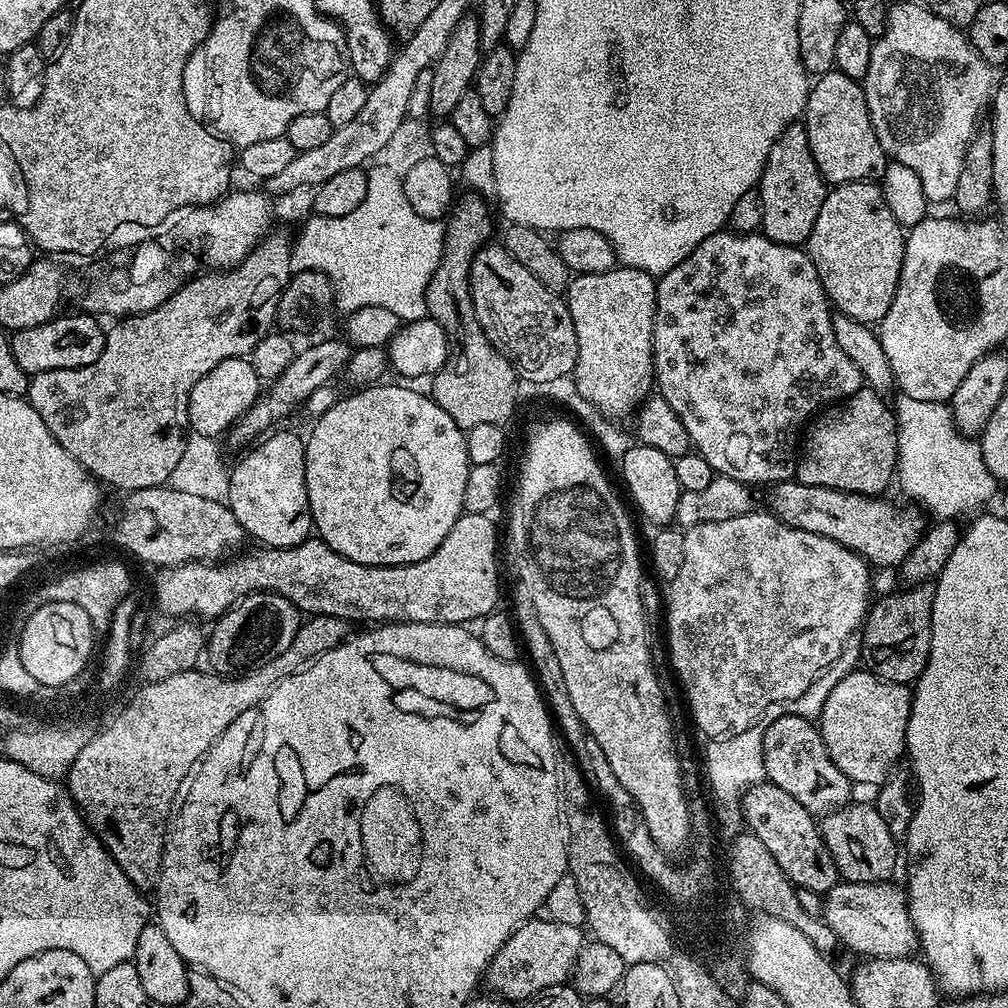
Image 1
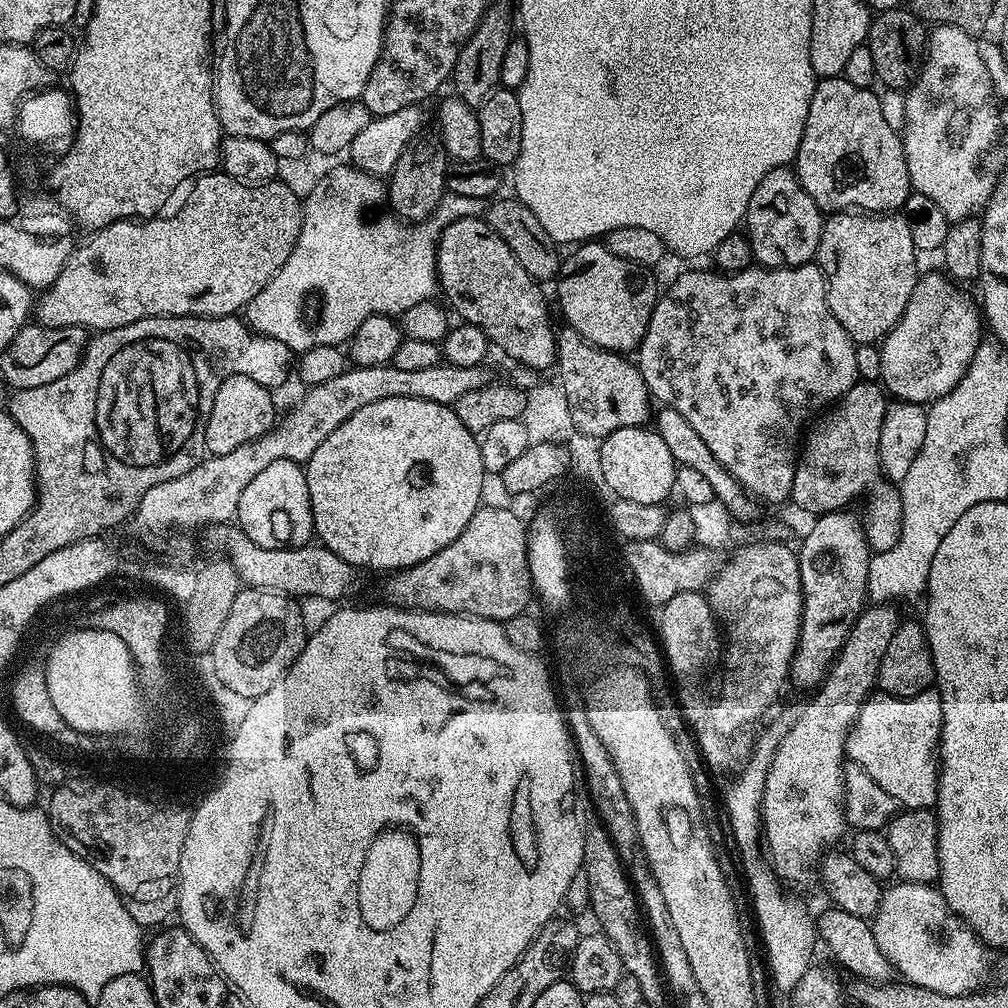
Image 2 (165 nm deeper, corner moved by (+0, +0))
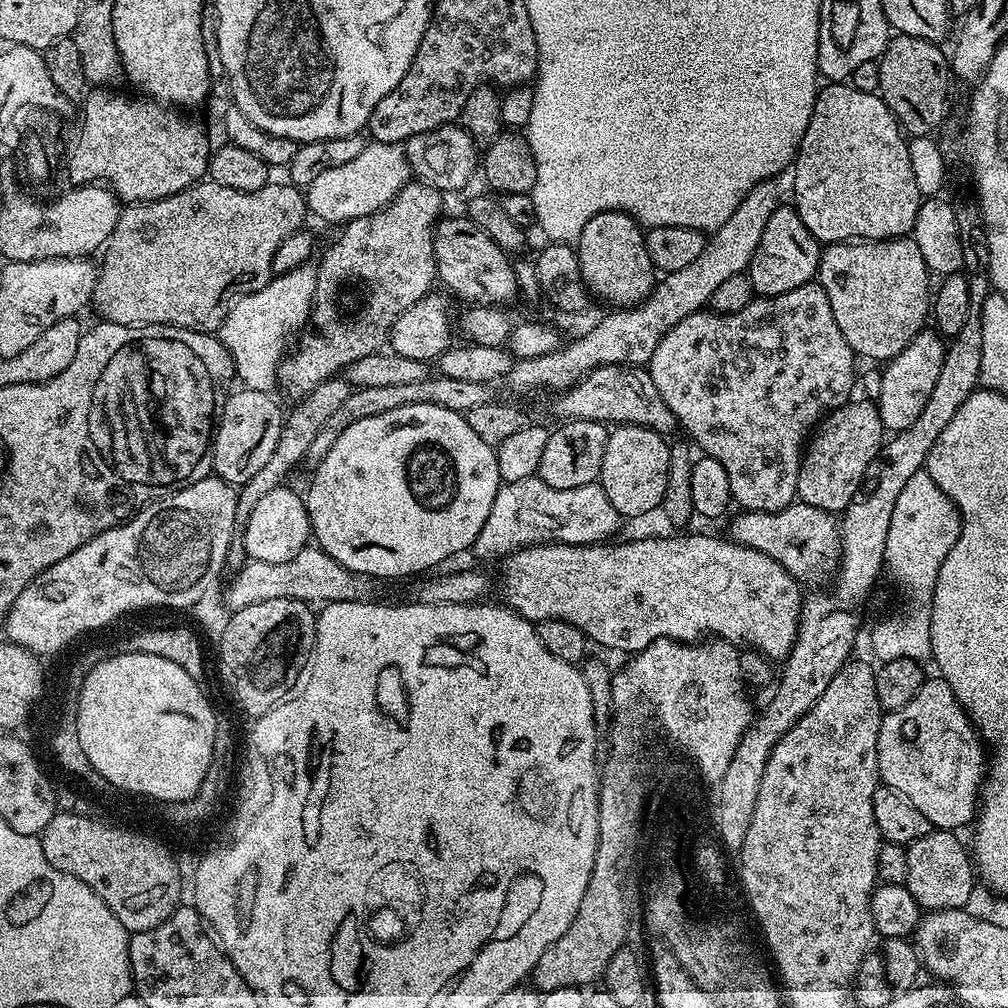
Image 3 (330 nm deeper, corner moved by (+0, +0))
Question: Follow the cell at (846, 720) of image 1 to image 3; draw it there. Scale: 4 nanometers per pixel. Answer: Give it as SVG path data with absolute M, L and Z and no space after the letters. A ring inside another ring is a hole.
M943 678L925 679L924 685L918 690L918 694L914 698L910 698L910 702L906 702L906 706L902 706L898 712L889 712L880 721L880 729L878 730L878 770L880 778L885 788L893 788L902 794L902 798L910 798L910 802L921 814L926 814L926 818L936 830L960 830L963 824L971 825L978 811L978 801L982 791L982 785L986 779L986 748L980 739L979 732L973 726L971 718L965 714L963 706L958 702L958 698L954 698L954 690L950 690L950 686Z

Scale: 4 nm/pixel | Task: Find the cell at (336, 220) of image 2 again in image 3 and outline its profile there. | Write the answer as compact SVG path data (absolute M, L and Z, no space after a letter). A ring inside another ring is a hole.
M305 266L273 275L262 290L241 296L229 307L218 329L218 338L232 356L235 375L245 388L271 393L276 384L276 367L284 356L288 335L303 329L316 299L316 268Z

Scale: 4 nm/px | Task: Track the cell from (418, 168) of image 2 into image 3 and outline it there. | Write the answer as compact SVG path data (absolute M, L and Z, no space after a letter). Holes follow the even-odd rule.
M416 178L404 184L402 190L398 190L396 197L384 208L381 208L380 211L369 216L363 216L357 220L347 221L343 225L344 233L329 246L328 253L321 258L320 264L318 263L316 268L316 299L312 302L312 313L308 315L308 322L299 333L299 336L301 335L300 352L293 354L292 365L288 368L289 374L292 375L292 384L297 388L298 393L305 394L314 390L320 383L324 383L337 374L343 373L348 365L354 363L358 358L366 358L371 352L381 351L385 347L388 331L392 328L392 323L406 310L410 310L410 306L414 306L423 296L427 296L433 291L432 283L435 285L438 277L436 275L434 238L432 236L436 233L436 225L442 216L440 200L442 200L442 193L437 188L425 184L423 180Z

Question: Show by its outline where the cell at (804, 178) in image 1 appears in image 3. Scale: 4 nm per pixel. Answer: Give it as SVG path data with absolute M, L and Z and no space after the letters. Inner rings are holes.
M781 203L775 208L770 218L766 218L766 226L762 228L758 238L758 248L754 250L754 258L748 263L747 276L752 283L753 293L757 297L777 296L790 290L798 290L798 286L811 284L817 279L820 270L820 254L822 245L819 240L806 230L802 218L796 213L791 203Z

